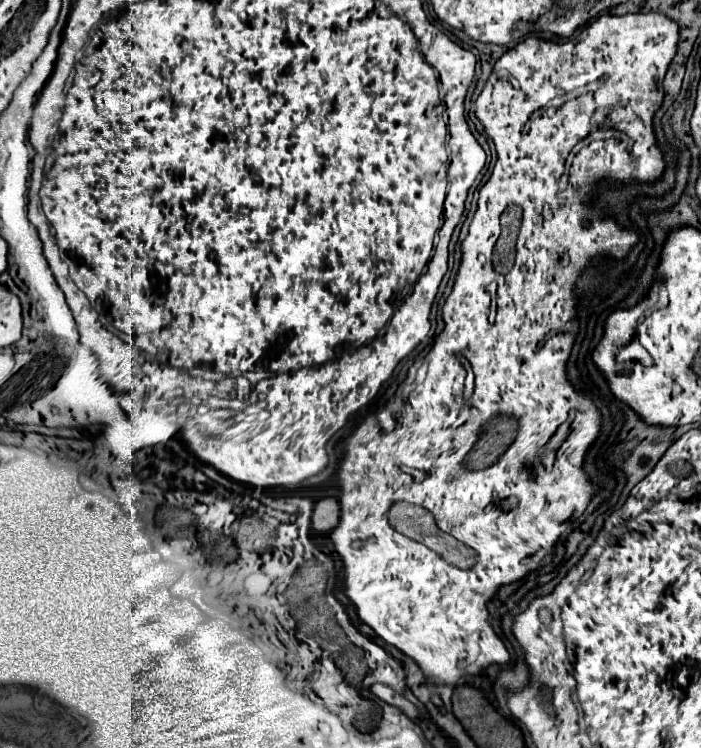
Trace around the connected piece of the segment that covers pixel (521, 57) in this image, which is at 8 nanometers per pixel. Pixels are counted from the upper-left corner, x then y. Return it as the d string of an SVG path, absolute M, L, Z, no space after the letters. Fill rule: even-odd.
M600 14L576 34L574 46L570 38L558 40L528 36L494 64L494 70L476 100L476 116L482 120L488 138L492 138L496 144L498 162L492 170L490 180L479 192L478 208L470 223L470 232L462 242L462 264L444 308L446 326L434 337L426 358L412 364L406 380L400 386L410 386L412 394L410 410L400 416L398 430L384 436L374 416L368 416L346 440L346 454L338 472L342 486L342 516L340 524L330 534L336 552L344 560L346 594L356 604L360 620L366 622L386 642L394 644L406 656L414 658L422 668L426 680L432 684L456 684L456 680L466 672L478 674L488 664L506 664L510 660L502 638L496 636L496 632L488 624L486 602L492 598L498 586L526 576L532 566L528 566L524 560L532 556L538 548L552 550L554 542L564 536L564 530L568 528L568 522L562 520L570 518L570 514L574 512L578 512L580 516L590 496L596 492L596 486L592 486L592 482L582 474L580 464L584 454L582 450L586 450L586 446L596 438L596 432L600 428L600 414L596 412L596 406L585 392L583 395L578 394L566 382L564 366L572 348L572 334L566 334L572 332L572 328L566 326L574 316L576 298L572 290L580 270L596 256L608 254L622 258L628 248L638 242L638 236L618 228L613 218L607 216L603 210L591 209L590 188L600 178L628 182L634 178L656 180L662 174L664 160L662 152L656 148L656 140L652 134L652 114L662 104L662 78L668 70L670 60L676 54L676 42L678 24L664 14ZM554 98L558 98L558 106L548 106L548 102L552 102ZM606 110L606 124L624 132L630 140L622 136L596 140L590 138L588 144L582 144L580 154L576 144L588 138L594 126L594 116ZM508 204L518 204L524 214L518 234L520 238L515 265L508 274L498 274L492 266L492 248L500 236L500 216ZM586 213L593 216L591 226L582 224L582 216ZM564 254L568 260L572 260L572 268L560 266ZM452 352L460 352L474 370L475 387L473 397L468 403L462 402L467 372ZM494 404L498 406L500 414L516 418L518 434L526 442L526 446L530 446L526 450L534 454L536 448L546 444L556 428L568 418L570 410L588 412L588 418L578 418L572 422L570 434L558 448L552 472L536 462L530 462L532 466L526 468L528 460L518 452L504 452L488 468L468 468L466 456L478 442L478 438L472 440L470 408L488 410ZM396 502L424 506L432 512L436 526L442 532L454 536L456 540L474 540L476 564L468 570L452 568L452 564L444 564L444 558L440 558L438 554L430 552L424 546L418 548L416 542L398 534L388 522L388 510ZM466 638L472 642L476 640L480 648L474 660L466 660Z

